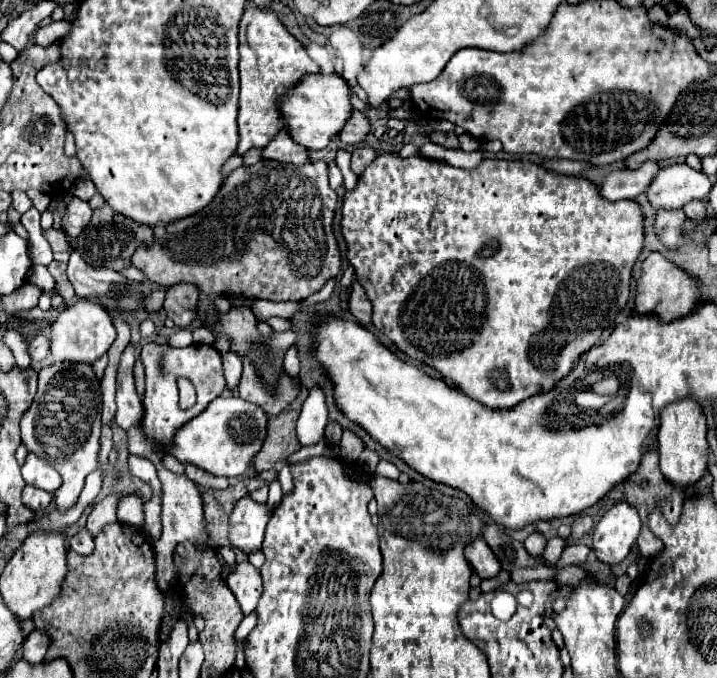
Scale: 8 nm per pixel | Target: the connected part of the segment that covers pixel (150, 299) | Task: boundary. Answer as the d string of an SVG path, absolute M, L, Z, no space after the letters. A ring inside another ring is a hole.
M153 289L153 291L149 291L147 295L145 295L145 311L147 313L157 313L161 307L163 307L163 295L165 295L165 291L163 289Z

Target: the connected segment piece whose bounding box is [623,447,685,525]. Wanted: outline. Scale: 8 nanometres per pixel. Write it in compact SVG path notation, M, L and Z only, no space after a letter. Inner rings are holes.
M655 447L645 453L641 465L637 467L637 473L623 481L623 495L627 503L635 505L643 525L647 523L647 517L655 505L659 505L665 519L675 525L679 521L681 507L685 501L683 489L673 489L673 485L665 481L659 469L659 457Z

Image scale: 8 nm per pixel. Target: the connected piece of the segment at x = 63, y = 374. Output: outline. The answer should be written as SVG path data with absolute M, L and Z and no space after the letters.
M55 363L39 371L39 389L33 407L21 419L23 445L49 461L63 477L61 489L55 491L59 511L75 505L85 477L95 471L101 435L101 387L91 365L85 363Z

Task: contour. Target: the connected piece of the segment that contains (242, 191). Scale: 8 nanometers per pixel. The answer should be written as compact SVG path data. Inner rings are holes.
M259 161L251 167L239 167L233 173L229 173L217 193L217 197L207 205L207 209L201 209L201 213L195 213L193 217L183 217L181 221L171 221L163 227L155 225L153 227L153 245L141 245L141 249L137 249L137 253L133 253L131 257L131 265L137 267L139 271L145 273L145 277L161 287L171 287L175 283L181 281L189 281L195 283L197 287L201 287L203 293L219 293L219 295L235 295L235 293L243 293L247 297L253 299L277 299L277 301L295 301L295 299L303 299L309 297L313 293L317 293L329 279L333 279L335 275L339 275L341 271L341 257L339 257L339 247L333 235L333 215L335 215L335 205L337 205L337 193L329 187L329 177L327 177L327 165L325 161L309 161L305 165L285 165L279 161ZM301 269L319 269L315 275L299 275Z

